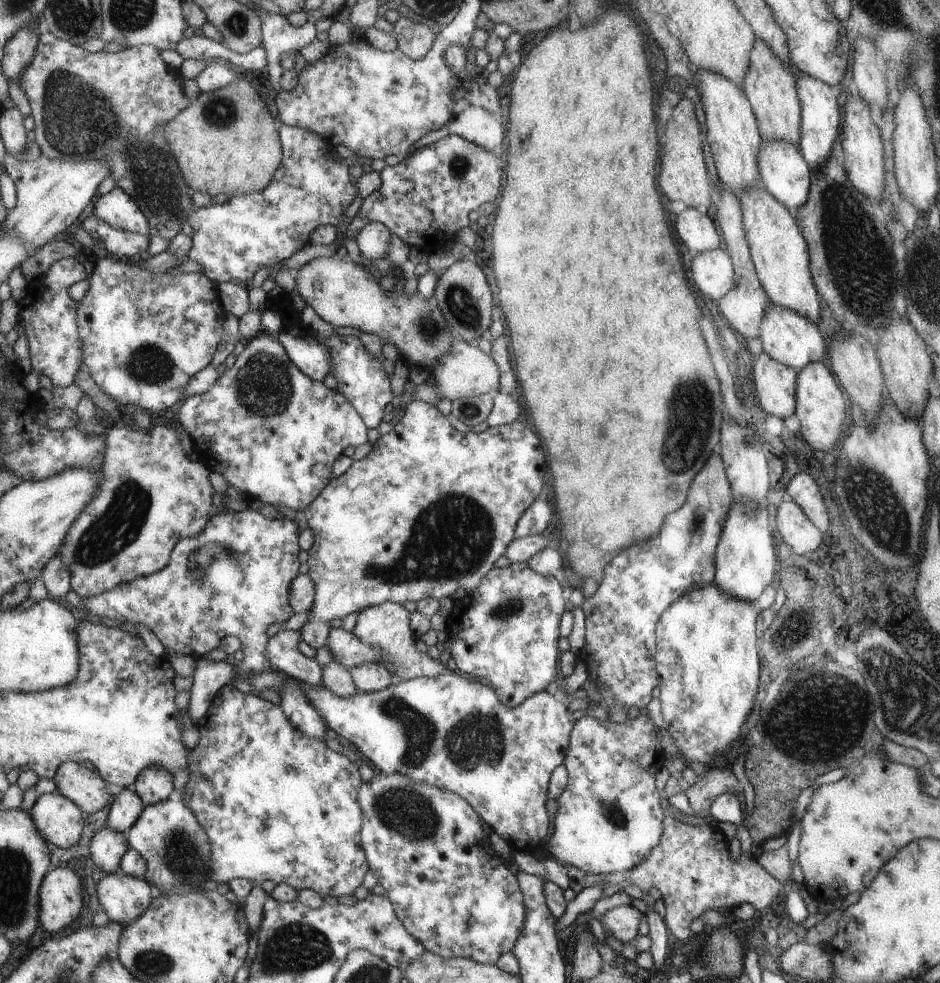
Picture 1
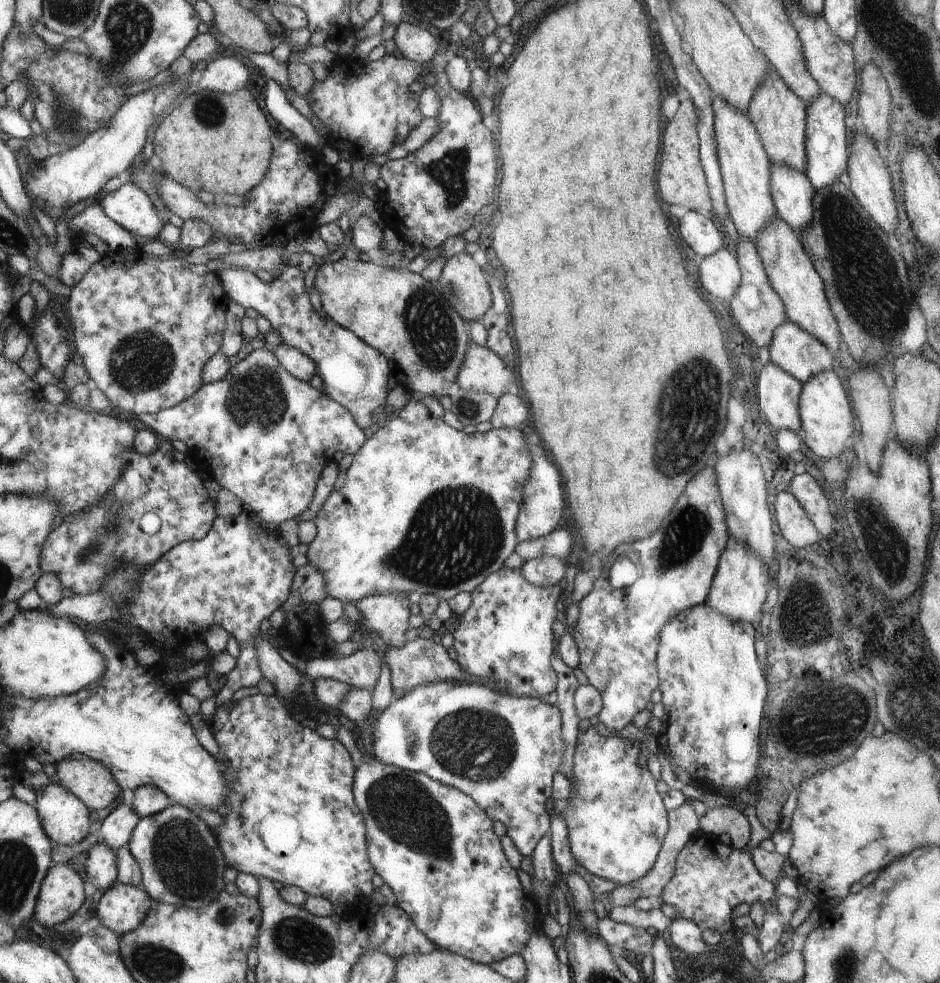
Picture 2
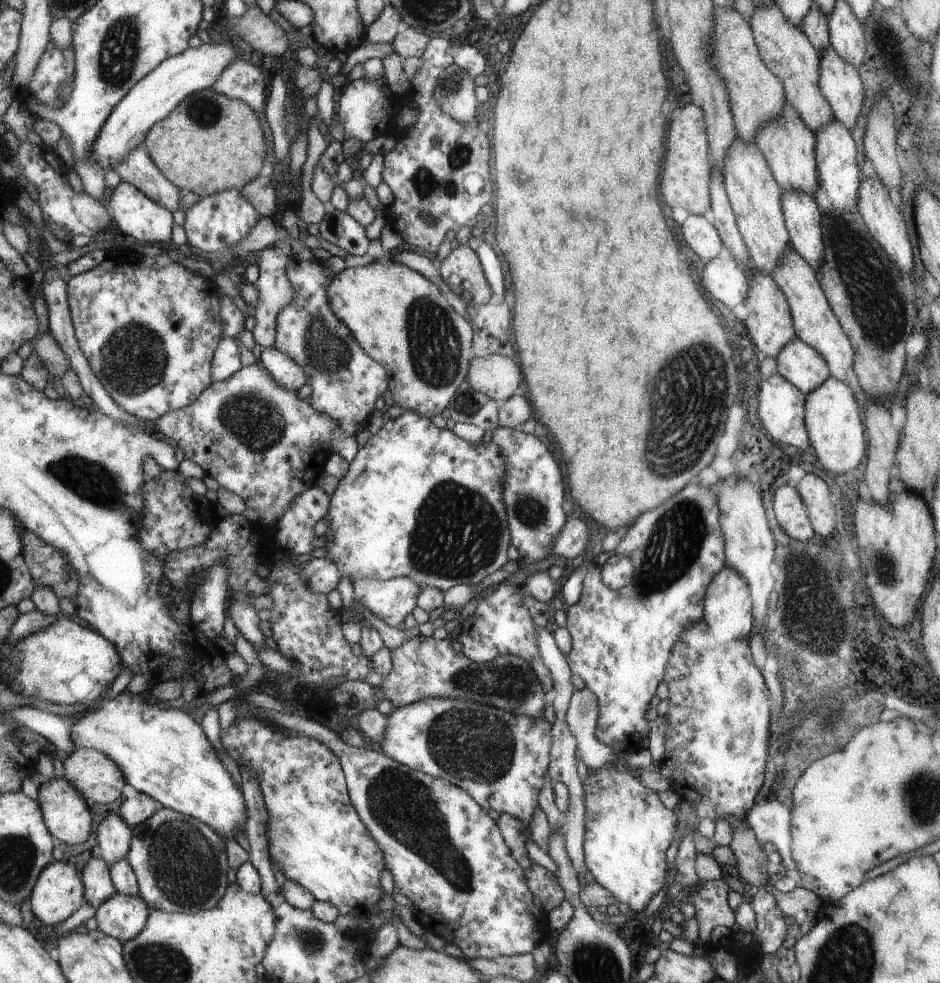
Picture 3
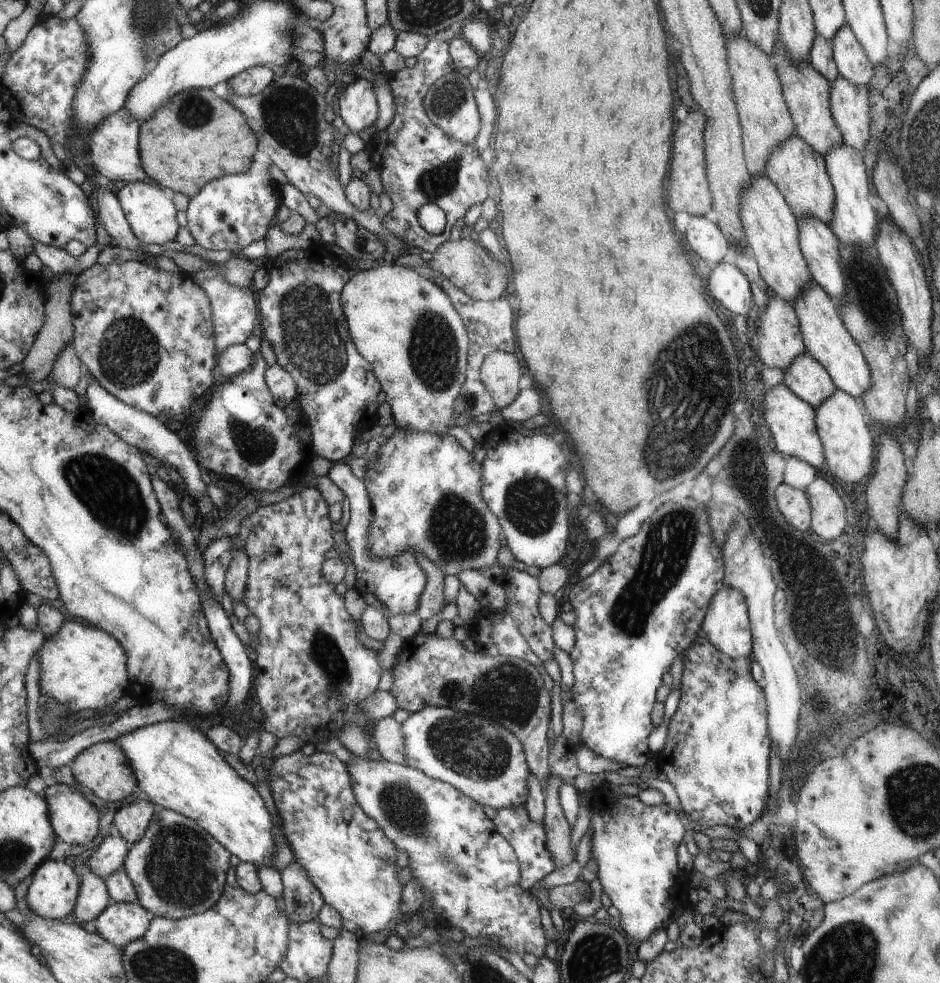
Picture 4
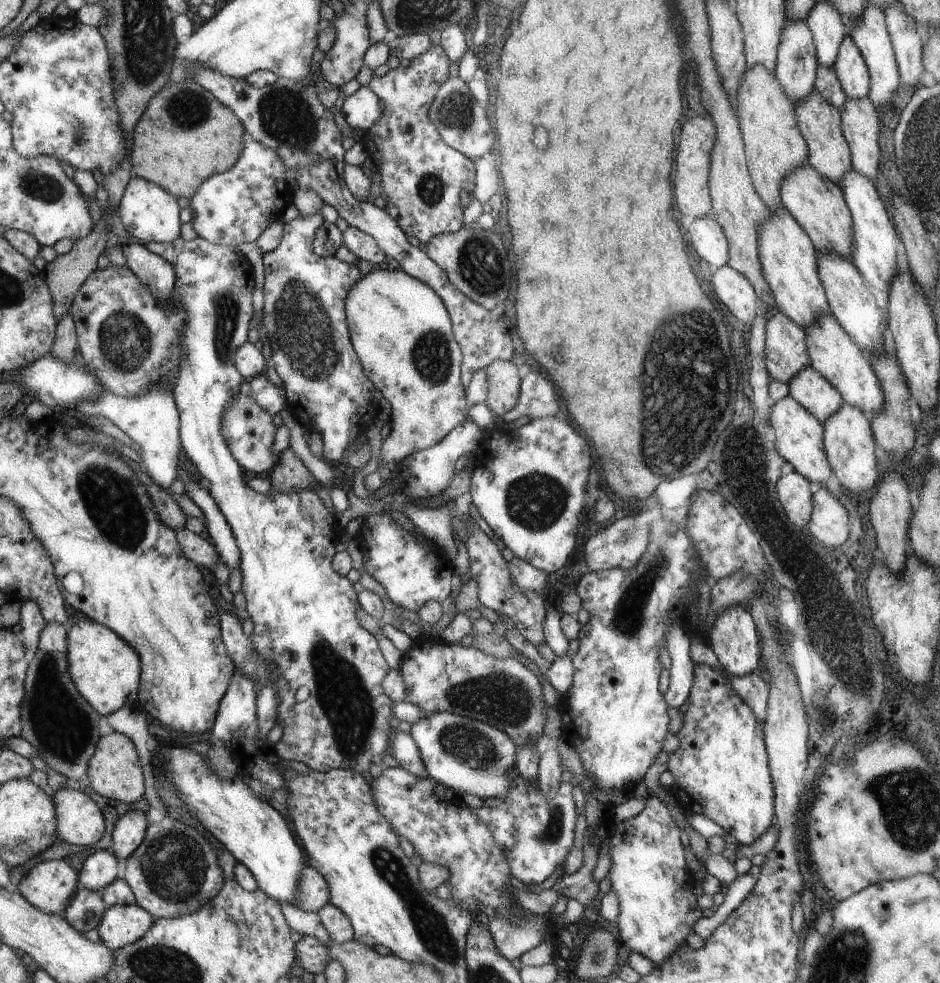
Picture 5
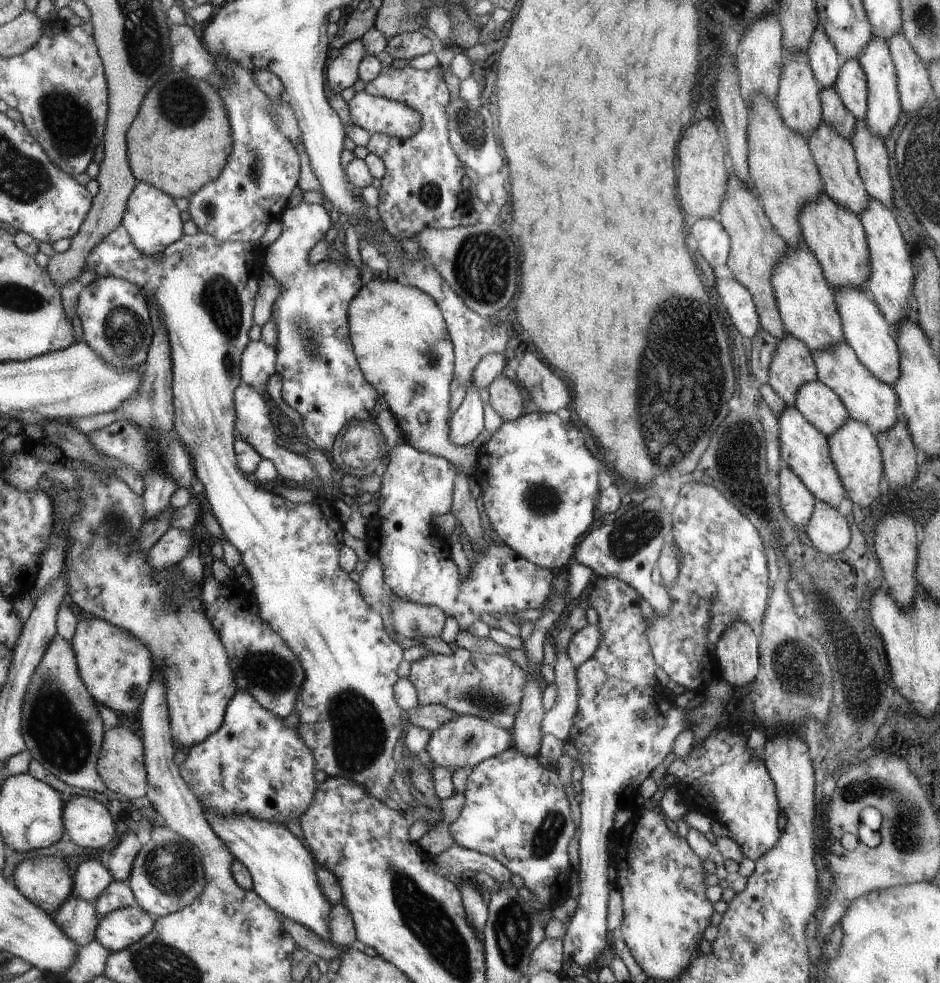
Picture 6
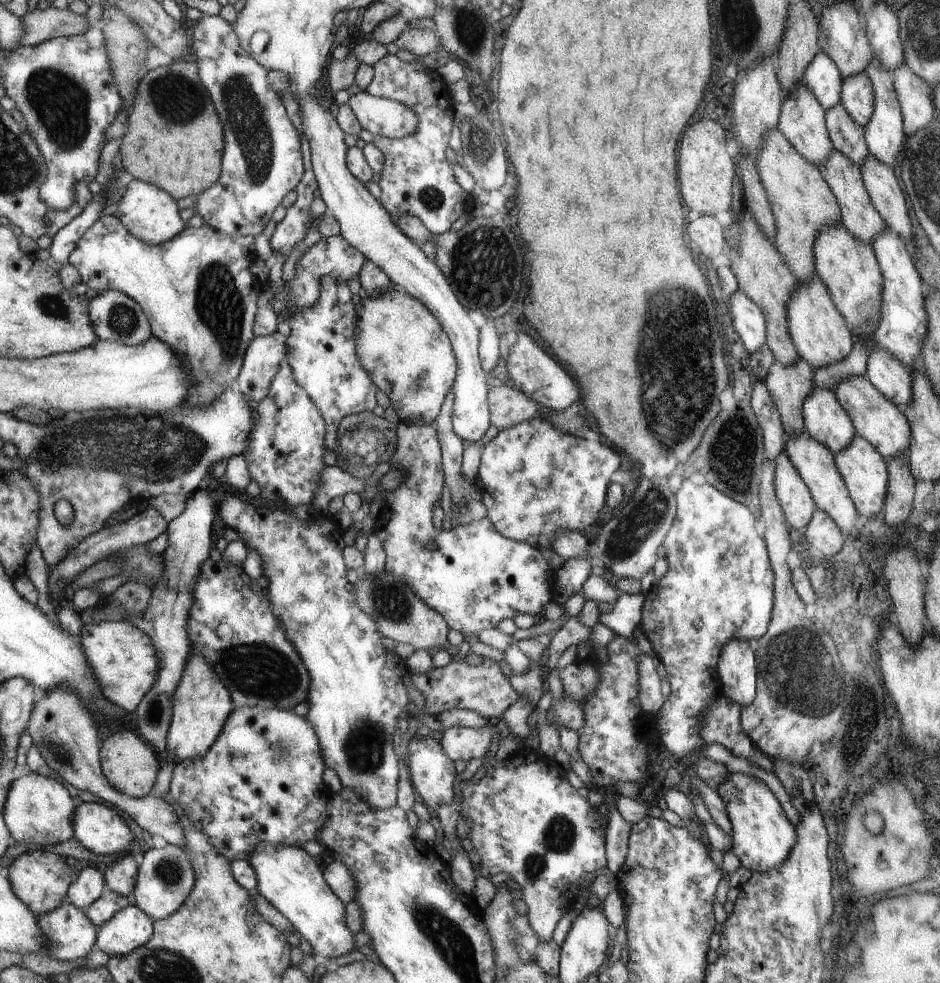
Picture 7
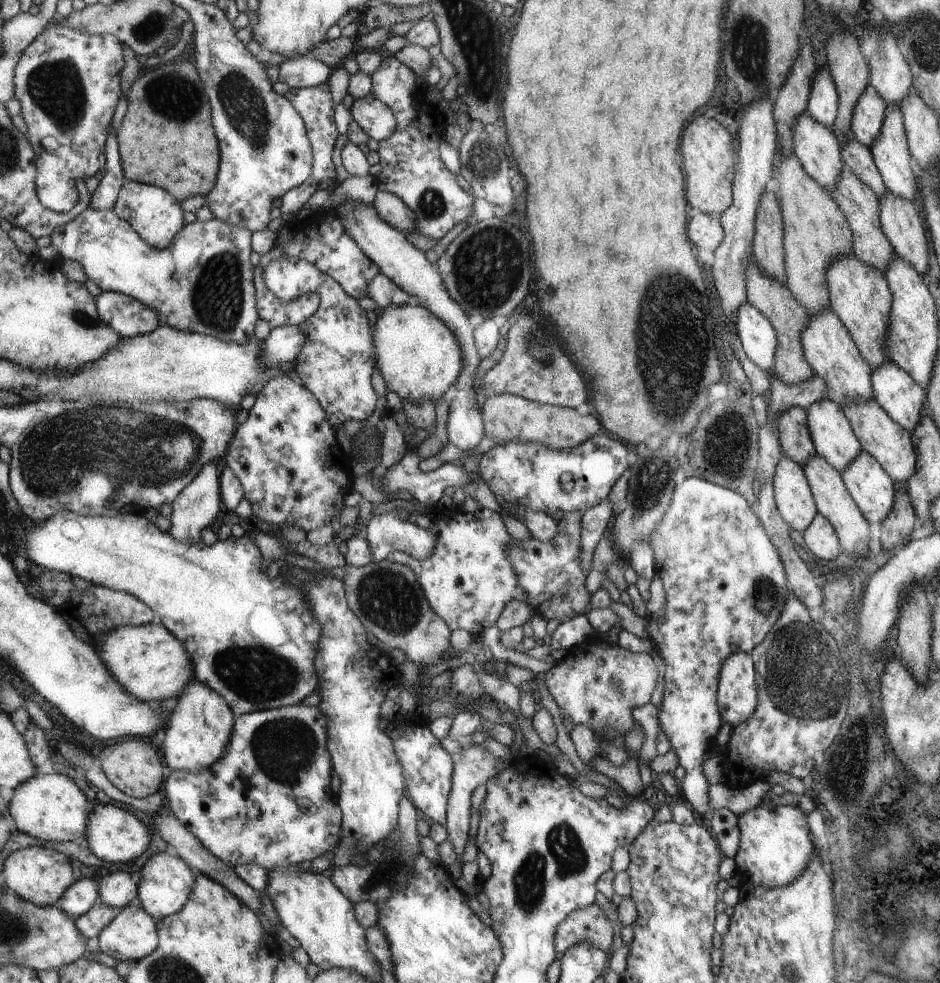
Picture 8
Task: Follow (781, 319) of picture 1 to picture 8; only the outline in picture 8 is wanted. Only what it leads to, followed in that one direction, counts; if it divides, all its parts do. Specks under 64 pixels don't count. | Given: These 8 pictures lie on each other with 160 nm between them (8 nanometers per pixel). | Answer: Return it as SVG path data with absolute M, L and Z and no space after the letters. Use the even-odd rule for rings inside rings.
M822 398L814 401L805 409L806 426L810 432L811 441L814 444L816 455L821 456L831 468L840 472L858 455L861 450L861 442L858 440L850 421L839 405L831 400Z

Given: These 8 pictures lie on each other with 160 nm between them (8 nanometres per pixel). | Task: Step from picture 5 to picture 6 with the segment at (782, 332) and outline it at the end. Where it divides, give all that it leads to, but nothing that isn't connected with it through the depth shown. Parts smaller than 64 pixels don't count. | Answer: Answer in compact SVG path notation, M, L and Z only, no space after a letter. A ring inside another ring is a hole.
M783 333L783 336L776 340L775 350L768 366L767 383L775 394L783 400L785 407L794 406L795 393L805 383L815 380L816 375L817 369L814 365L813 353L807 344L791 333Z

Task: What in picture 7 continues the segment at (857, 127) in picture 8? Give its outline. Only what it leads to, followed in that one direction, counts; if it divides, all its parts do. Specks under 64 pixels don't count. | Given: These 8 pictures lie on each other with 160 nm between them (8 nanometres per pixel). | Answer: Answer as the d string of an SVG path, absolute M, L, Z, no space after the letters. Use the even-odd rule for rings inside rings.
M859 71L842 79L840 103L860 127L869 122L874 110L874 89L870 77Z

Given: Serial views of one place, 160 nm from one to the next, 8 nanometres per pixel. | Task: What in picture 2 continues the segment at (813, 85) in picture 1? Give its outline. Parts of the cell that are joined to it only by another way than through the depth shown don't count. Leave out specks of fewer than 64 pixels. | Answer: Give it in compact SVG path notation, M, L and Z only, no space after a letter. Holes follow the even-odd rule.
M821 91L806 105L806 167L805 174L815 190L834 183L835 178L846 171L847 142L845 142L845 128L843 128L843 108L832 96Z

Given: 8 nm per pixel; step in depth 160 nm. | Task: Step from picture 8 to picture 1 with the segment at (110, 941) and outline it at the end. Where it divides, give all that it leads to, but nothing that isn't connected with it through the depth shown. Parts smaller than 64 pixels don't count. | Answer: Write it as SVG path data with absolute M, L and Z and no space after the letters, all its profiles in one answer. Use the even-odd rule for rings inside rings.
M111 873L103 877L97 884L97 896L104 912L111 921L121 921L125 926L134 923L154 902L157 891L144 877L136 877L127 873Z

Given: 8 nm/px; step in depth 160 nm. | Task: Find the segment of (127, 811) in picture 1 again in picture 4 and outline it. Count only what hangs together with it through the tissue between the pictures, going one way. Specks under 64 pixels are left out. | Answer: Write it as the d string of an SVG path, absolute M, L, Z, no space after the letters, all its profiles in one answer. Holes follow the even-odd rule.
M111 832L101 843L101 846L90 856L87 866L105 880L114 872L124 868L131 844L117 832Z

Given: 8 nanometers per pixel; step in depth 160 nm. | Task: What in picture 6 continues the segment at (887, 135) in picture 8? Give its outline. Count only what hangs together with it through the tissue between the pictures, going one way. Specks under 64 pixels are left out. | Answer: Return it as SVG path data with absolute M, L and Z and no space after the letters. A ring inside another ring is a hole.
M871 36L863 52L856 58L866 73L866 115L865 122L868 129L882 139L889 135L891 128L897 122L897 112L901 110L901 100L898 95L897 72L890 56L888 41Z

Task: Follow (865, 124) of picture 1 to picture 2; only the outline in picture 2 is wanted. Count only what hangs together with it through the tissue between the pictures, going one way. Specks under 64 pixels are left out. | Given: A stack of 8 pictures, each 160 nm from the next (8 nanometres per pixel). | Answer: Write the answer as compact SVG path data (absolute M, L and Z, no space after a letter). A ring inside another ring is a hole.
M863 130L854 134L850 144L850 156L846 162L846 172L850 182L850 191L854 193L855 198L863 208L875 216L875 222L879 228L887 228L891 232L895 228L895 204L893 204L893 192L891 192L891 182L889 182L889 172L875 150L871 137L866 135Z

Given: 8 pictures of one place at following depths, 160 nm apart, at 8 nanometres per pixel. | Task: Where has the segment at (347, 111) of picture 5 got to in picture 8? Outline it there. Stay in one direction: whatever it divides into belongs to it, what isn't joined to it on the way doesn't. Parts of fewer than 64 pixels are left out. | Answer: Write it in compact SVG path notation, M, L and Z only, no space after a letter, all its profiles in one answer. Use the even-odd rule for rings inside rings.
M371 93L354 99L348 110L365 135L375 141L387 139L396 128L392 111Z

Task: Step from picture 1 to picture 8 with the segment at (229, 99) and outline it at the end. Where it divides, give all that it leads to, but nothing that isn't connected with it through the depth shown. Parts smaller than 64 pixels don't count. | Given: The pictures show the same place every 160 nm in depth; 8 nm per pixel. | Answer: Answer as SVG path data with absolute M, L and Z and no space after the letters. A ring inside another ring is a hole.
M187 60L187 62L169 61L169 64L159 66L157 70L153 68L151 72L149 72L148 69L144 70L144 72L147 72L147 74L144 74L141 78L137 79L135 84L132 84L132 87L130 88L130 91L126 97L128 101L128 109L126 115L123 117L123 121L121 122L121 127L118 129L118 140L126 179L161 186L172 196L175 196L175 198L177 198L181 204L185 200L191 199L193 196L207 197L209 192L214 190L217 184L222 153L220 150L220 142L214 128L214 120L212 119L213 112L211 102L209 97L207 97L206 88L204 87L198 66L196 64L191 64L189 60Z

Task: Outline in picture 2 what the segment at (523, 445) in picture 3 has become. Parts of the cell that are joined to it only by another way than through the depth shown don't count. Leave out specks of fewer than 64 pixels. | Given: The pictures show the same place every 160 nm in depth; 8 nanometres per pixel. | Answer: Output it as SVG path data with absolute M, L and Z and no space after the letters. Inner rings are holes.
M533 436L528 443L528 451L532 456L532 466L530 476L524 481L522 486L522 502L518 518L515 523L515 532L519 541L531 540L546 535L554 530L557 526L557 520L561 518L563 508L563 490L561 490L561 480L559 480L559 472L553 466L553 462L549 462L549 458L543 454L543 446ZM548 458L548 459L547 459Z

